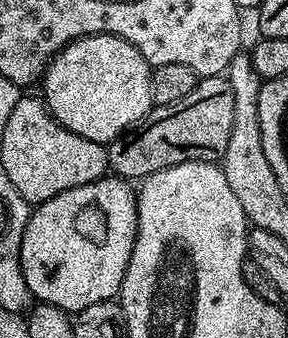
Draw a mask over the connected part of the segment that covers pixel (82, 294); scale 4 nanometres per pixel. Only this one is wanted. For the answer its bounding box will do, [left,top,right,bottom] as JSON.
[21,176,137,312]

